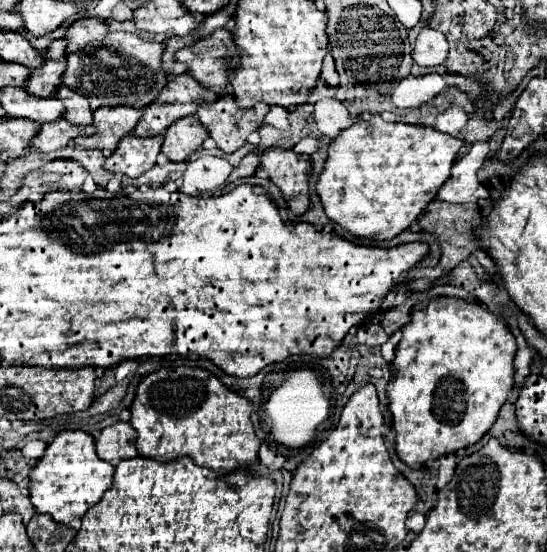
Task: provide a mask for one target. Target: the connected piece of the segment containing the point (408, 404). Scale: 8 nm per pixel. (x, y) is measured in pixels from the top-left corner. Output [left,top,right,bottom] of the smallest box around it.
[388,297,516,467]

